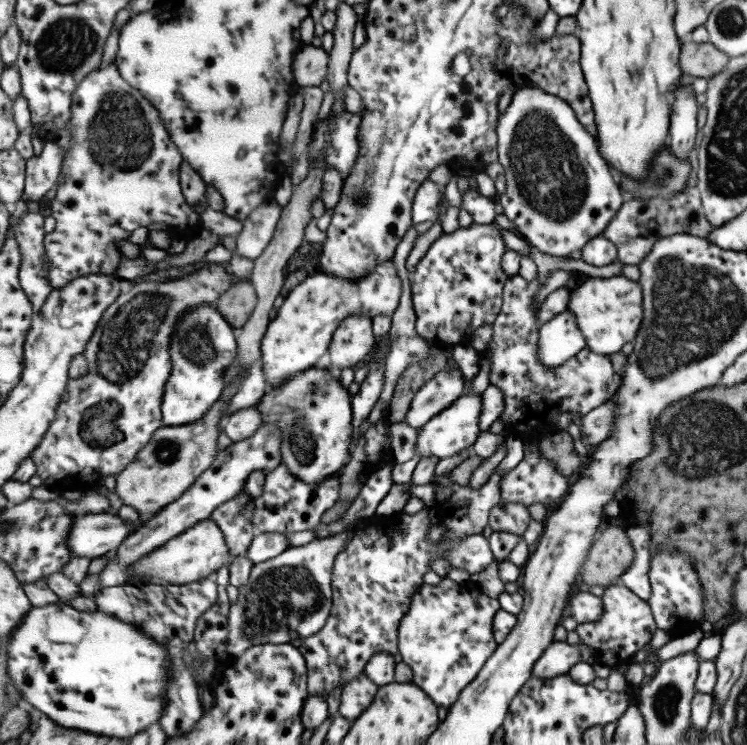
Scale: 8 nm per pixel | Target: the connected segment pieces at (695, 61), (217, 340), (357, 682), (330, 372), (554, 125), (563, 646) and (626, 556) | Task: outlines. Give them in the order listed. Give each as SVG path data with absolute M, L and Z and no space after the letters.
M709 42L682 44L680 66L682 72L692 78L710 79L717 74L729 61L722 51L715 49Z
M200 304L191 314L182 316L182 322L172 338L171 356L174 360L166 396L162 404L164 424L181 426L201 421L219 398L219 380L232 365L231 356L237 354L236 330L218 311L215 304Z
M363 672L355 680L347 683L342 689L342 703L339 715L351 721L357 721L370 708L378 696L380 686Z
M318 365L292 376L276 389L265 390L260 401L255 404L262 412L262 426L274 424L280 430L283 463L303 484L309 486L321 484L333 474L341 472L352 458L350 448L354 437L353 396L349 394L347 387L341 386L337 377L337 372L333 369L322 369L322 365Z
M530 84L526 88L519 89L511 99L503 116L499 116L498 121L498 153L499 162L506 172L506 191L497 197L497 201L503 206L504 214L515 224L515 233L519 234L525 241L539 248L543 254L551 256L567 256L575 250L581 250L589 241L606 232L607 226L614 220L615 215L623 206L623 192L618 176L613 171L610 162L601 155L598 141L583 127L583 122L579 121L577 113L571 108L569 102L565 102L559 95L549 94L546 90Z
M555 641L543 653L542 658L534 665L534 676L555 678L569 674L576 664L582 661L582 650L579 645L572 645L569 641Z
M617 524L606 526L591 549L582 569L583 580L589 586L601 585L607 589L618 582L635 560L627 528Z

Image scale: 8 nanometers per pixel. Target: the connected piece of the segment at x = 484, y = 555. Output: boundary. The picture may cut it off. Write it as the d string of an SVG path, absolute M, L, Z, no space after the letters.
M477 534L465 537L459 544L449 547L447 559L450 560L452 568L463 568L472 575L490 568L496 558L490 547L490 540Z

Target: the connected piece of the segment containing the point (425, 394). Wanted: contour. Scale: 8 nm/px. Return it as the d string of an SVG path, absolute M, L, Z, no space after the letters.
M453 369L438 372L415 395L404 422L417 430L461 398L464 392L465 378L462 371Z

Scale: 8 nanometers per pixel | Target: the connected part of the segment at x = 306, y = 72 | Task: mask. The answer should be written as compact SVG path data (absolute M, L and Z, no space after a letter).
M305 45L294 61L294 75L297 87L321 86L328 78L327 64L329 59L320 48Z

